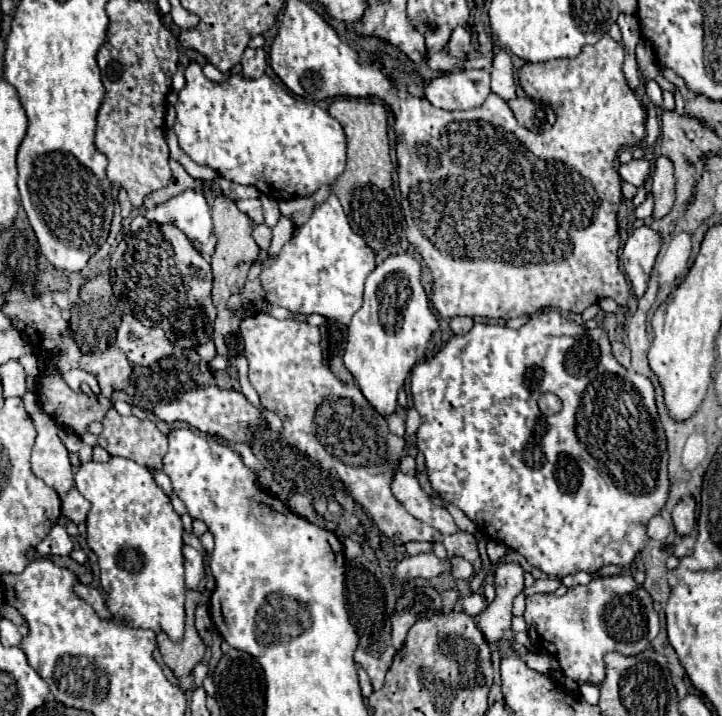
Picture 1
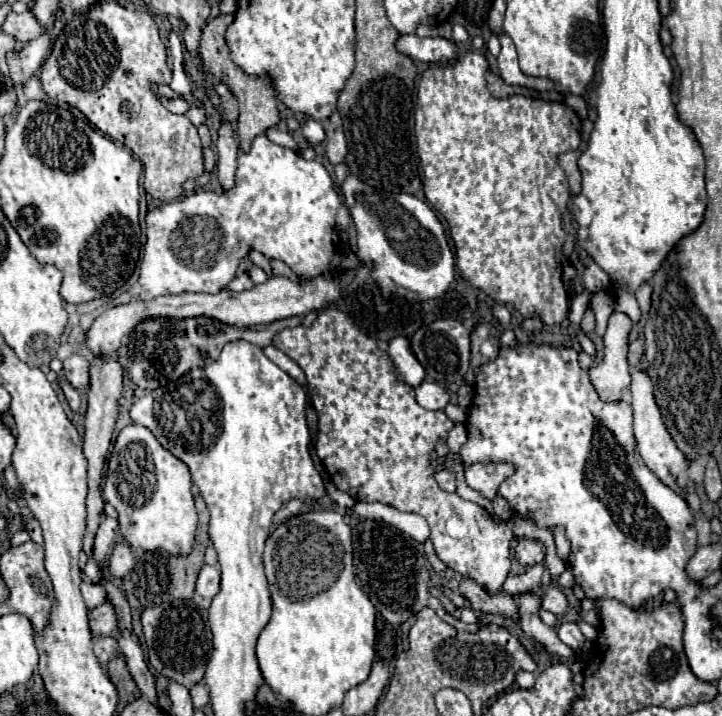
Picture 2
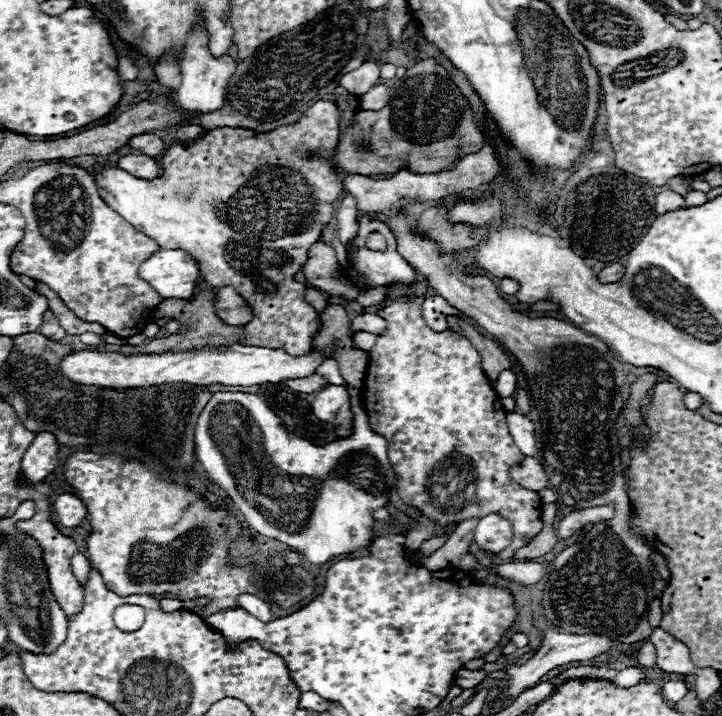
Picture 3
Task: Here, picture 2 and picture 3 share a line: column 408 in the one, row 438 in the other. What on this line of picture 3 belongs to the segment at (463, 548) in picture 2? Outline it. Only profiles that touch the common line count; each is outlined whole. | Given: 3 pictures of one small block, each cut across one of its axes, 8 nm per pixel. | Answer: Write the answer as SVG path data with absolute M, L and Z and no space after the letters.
M414 298L410 302L392 302L386 308L380 310L380 316L388 322L388 332L382 336L378 336L374 348L370 350L370 364L368 364L364 386L362 386L362 404L364 404L366 412L368 412L372 430L380 432L388 440L388 460L390 460L394 472L402 480L402 482L398 482L398 496L402 498L402 502L404 504L410 504L410 506L414 506L418 510L422 510L428 518L434 518L440 524L454 524L454 522L466 520L468 516L480 516L482 518L488 512L500 512L504 518L512 520L512 524L514 524L514 538L512 538L512 544L504 552L498 554L498 558L500 560L512 560L514 558L514 552L518 548L522 548L522 546L528 546L532 542L532 538L544 526L542 524L542 502L540 502L540 496L538 496L538 492L526 490L526 488L522 488L520 484L516 484L510 478L510 468L516 466L516 464L520 464L526 456L518 450L518 446L514 444L512 436L508 434L506 410L500 404L500 398L498 398L496 390L492 388L488 376L484 374L484 370L480 366L480 354L476 352L476 348L472 346L472 342L468 338L464 338L462 334L452 332L452 330L434 332L432 328L428 328L428 324L426 324L426 320L422 316L422 302L424 302L424 298Z

